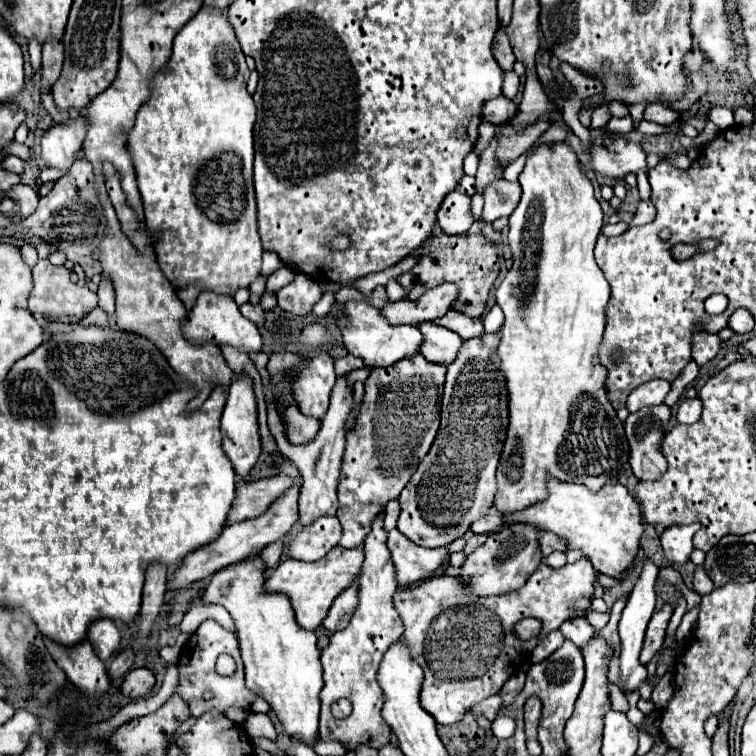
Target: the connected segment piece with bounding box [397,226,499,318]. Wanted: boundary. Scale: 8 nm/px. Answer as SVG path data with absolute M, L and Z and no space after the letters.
M437 226L433 230L433 238L429 238L419 250L421 254L419 262L413 266L413 270L405 272L397 278L397 282L409 292L409 300L419 300L423 292L437 288L445 282L455 282L457 286L457 300L453 304L453 310L463 312L471 318L481 318L487 302L487 294L499 274L499 260L497 250L491 246L491 242L483 236L447 236Z

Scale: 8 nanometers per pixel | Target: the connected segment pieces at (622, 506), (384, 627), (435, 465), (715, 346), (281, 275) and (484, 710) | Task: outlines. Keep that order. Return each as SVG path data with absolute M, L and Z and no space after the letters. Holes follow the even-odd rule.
M557 478L547 482L547 498L535 502L519 512L503 514L507 522L531 524L539 530L555 532L567 540L567 548L581 550L601 574L619 578L625 568L633 562L639 550L639 538L643 534L641 510L629 490L621 484L605 484L601 490L593 492L583 484L569 484Z
M379 514L379 518L373 520L371 524L371 532L367 536L367 540L363 542L365 548L365 562L361 566L361 580L359 580L359 606L349 622L347 628L331 634L331 644L329 648L323 652L321 656L321 664L323 664L323 680L325 686L321 690L321 720L319 720L319 740L337 740L341 742L347 750L353 750L357 744L369 744L371 748L379 750L389 742L391 736L391 728L385 724L385 720L381 718L381 706L383 706L383 690L377 684L375 672L379 668L379 662L385 654L385 650L403 634L403 622L397 614L397 610L393 608L393 594L397 592L397 584L395 584L395 568L391 562L391 552L385 544L387 540L387 532L383 530L383 514ZM339 698L347 698L353 704L353 712L349 718L337 720L331 714L331 704Z
M483 334L479 338L467 340L457 356L457 360L447 368L445 392L441 402L441 426L437 438L427 454L427 458L419 464L417 472L411 476L407 488L399 496L401 514L397 528L409 540L425 548L441 548L449 546L453 540L461 538L475 520L485 516L493 504L493 496L497 492L495 468L499 462L499 454L505 442L507 430L507 390L505 380L499 370L497 358L499 334Z
M699 332L693 336L695 340L692 340L692 359L697 362L698 366L703 366L717 354L719 350L719 336L717 334L705 334L705 332Z
M281 266L267 278L267 292L276 293L281 286L287 286L295 278L295 272L287 266Z
M493 694L493 696L485 698L481 704L477 704L477 706L473 708L473 714L475 714L475 716L477 716L477 714L483 714L483 716L487 716L487 718L493 722L495 710L499 708L499 704L501 704L501 702L503 702L501 694Z

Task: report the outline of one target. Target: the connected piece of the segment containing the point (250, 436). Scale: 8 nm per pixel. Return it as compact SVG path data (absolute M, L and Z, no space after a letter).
M235 376L229 386L227 404L221 418L221 434L223 434L223 450L231 460L235 474L239 478L245 478L249 470L257 464L257 458L261 454L261 440L257 428L257 404L255 404L255 394L249 376Z

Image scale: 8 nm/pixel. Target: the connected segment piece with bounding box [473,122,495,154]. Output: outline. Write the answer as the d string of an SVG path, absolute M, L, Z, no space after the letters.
M481 122L479 124L479 138L477 138L477 144L475 144L473 152L479 154L479 150L485 148L485 144L491 140L491 134L495 134L495 126L491 122Z

